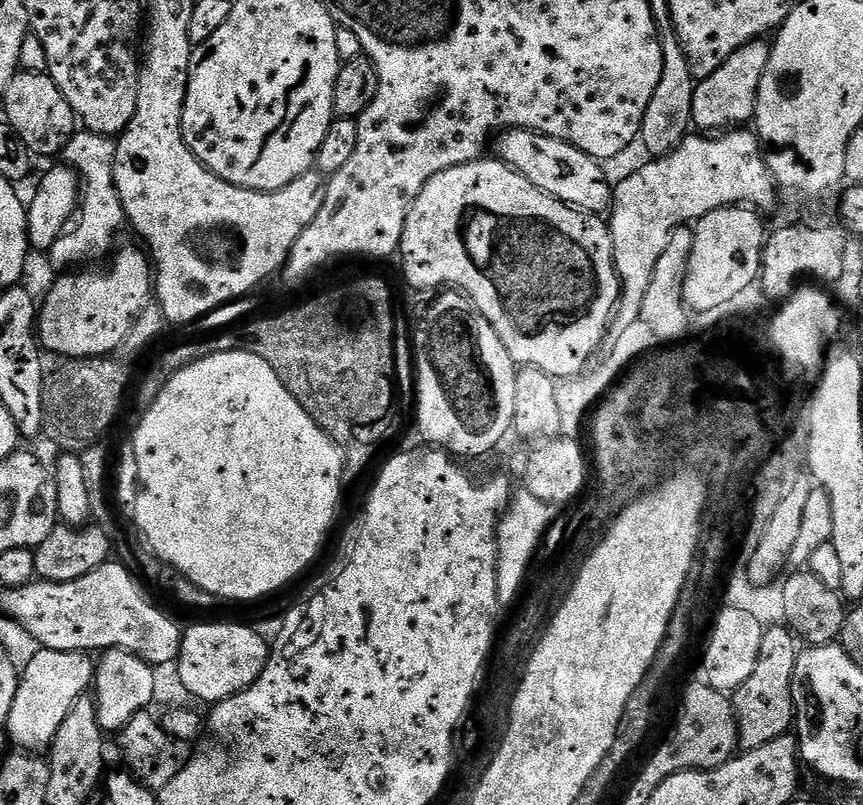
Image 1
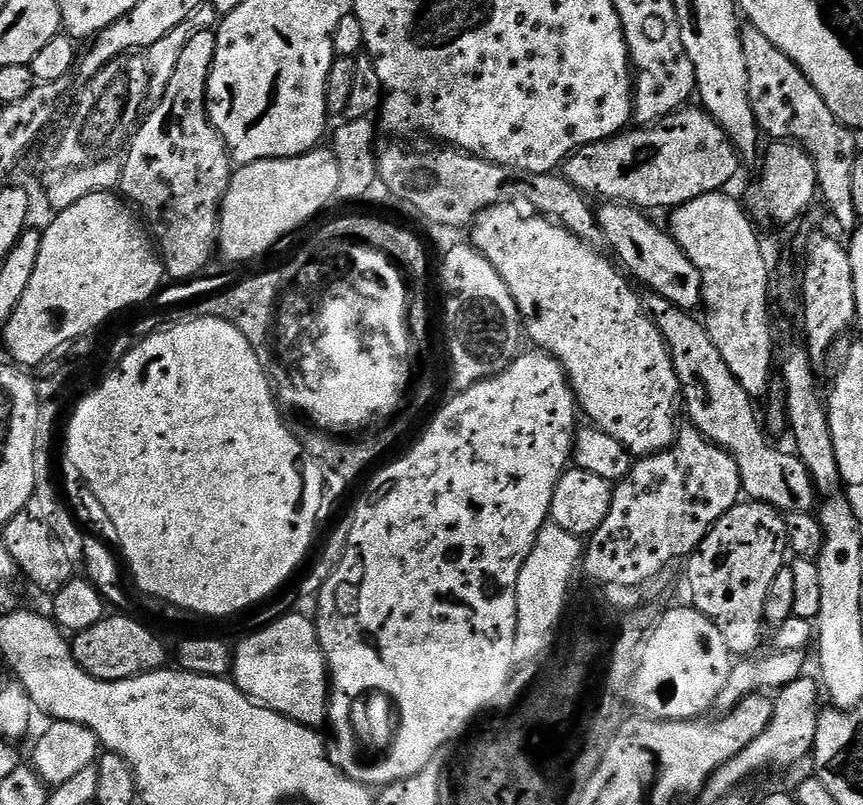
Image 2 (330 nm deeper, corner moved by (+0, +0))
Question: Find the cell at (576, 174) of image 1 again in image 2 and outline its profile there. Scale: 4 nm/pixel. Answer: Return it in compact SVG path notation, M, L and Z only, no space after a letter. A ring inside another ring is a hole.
M604 202L599 206L601 208L596 212L596 220L600 224L603 243L612 247L611 255L633 277L636 275L648 287L649 293L666 298L674 302L674 306L685 310L699 309L702 304L702 278L678 242L665 229L663 232L654 221L647 220L644 217L647 215L639 208L619 202Z

